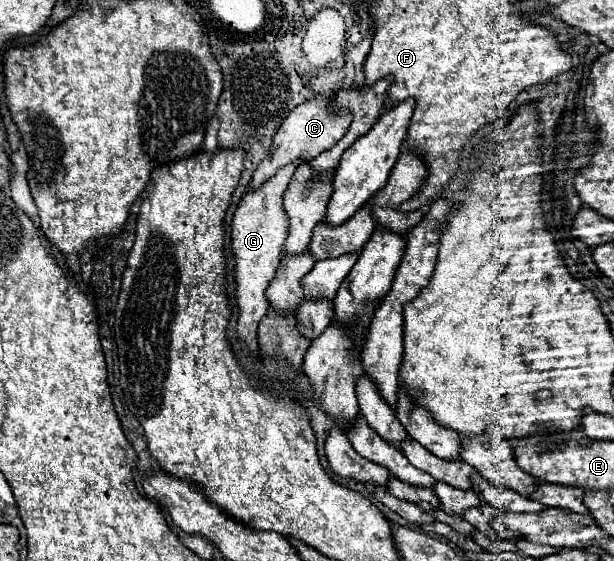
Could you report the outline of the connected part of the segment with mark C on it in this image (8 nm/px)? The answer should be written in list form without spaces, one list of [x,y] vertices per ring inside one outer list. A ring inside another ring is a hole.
[[[313,97],[307,103],[299,105],[285,119],[283,129],[279,129],[277,135],[275,135],[275,141],[271,145],[269,157],[263,159],[261,165],[255,169],[255,175],[253,175],[247,191],[257,191],[267,179],[271,179],[279,169],[283,169],[289,163],[299,165],[299,163],[307,163],[307,161],[315,159],[321,151],[333,147],[343,137],[343,133],[347,131],[349,123],[351,123],[351,115],[347,115],[347,113],[331,115],[329,113],[329,101],[331,101],[331,97]]]

